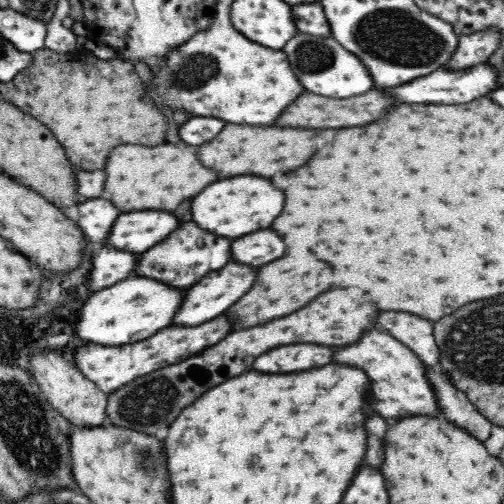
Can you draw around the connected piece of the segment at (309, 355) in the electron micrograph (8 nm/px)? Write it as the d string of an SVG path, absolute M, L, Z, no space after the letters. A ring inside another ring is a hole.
M292 344L280 346L276 350L268 350L260 358L256 358L254 368L268 374L288 374L298 370L310 370L332 362L332 350L328 346L312 346L312 344Z

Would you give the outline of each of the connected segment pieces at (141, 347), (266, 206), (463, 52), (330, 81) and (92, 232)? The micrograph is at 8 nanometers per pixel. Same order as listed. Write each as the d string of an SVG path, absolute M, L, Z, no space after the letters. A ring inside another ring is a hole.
M220 316L202 326L170 326L170 328L160 330L148 340L126 344L126 346L96 346L96 344L86 342L86 346L76 350L75 364L78 364L77 367L88 380L92 380L100 390L108 394L132 382L138 376L150 374L164 366L182 362L184 358L190 358L192 354L204 352L208 346L214 346L230 332L230 324L232 322L226 316Z
M236 176L214 182L192 200L192 220L212 234L226 238L240 238L260 228L270 228L274 218L282 214L286 202L284 190L260 176Z
M494 27L468 35L460 35L454 56L444 64L444 68L464 70L474 65L490 62L490 58L500 48L502 35Z
M296 34L292 42L284 46L284 52L288 54L292 62L294 74L300 78L302 86L320 96L332 96L332 98L350 98L356 94L364 94L366 90L374 88L372 76L368 74L366 66L356 58L356 54L346 52L343 46L332 36L330 38L316 38L310 34Z
M88 200L88 202L78 202L80 218L77 222L80 229L84 230L86 240L89 242L98 242L104 244L116 218L120 216L120 210L110 204L108 200Z

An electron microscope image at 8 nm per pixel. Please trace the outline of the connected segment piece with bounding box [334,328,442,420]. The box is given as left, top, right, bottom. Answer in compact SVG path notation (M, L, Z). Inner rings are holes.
M377 328L368 330L360 342L346 346L334 354L334 362L358 366L364 370L372 382L372 406L384 418L408 418L408 416L442 417L436 393L432 383L426 377L426 365L420 357L410 350L402 341L396 340L390 333Z

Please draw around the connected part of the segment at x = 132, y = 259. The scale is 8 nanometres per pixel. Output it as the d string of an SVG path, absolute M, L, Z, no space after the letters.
M102 248L93 256L94 270L88 276L88 287L94 290L102 290L104 286L112 286L124 278L130 278L136 270L136 254L128 254L124 250L114 248Z

